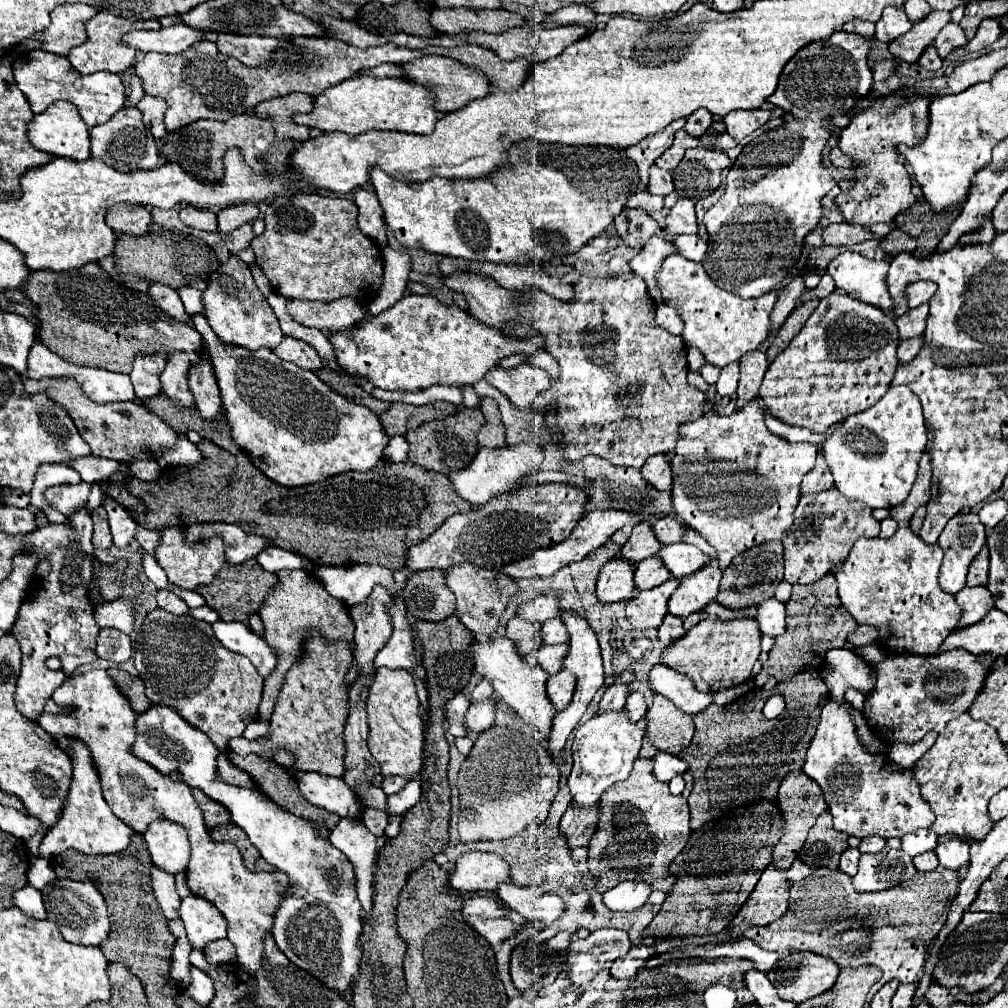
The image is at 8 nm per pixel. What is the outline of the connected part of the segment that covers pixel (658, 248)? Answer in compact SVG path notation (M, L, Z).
M652 237L646 247L642 249L642 253L638 253L632 261L630 261L630 267L636 275L640 275L646 285L648 285L648 293L650 297L660 303L660 291L656 287L656 271L660 269L664 257L672 255L672 253L678 253L678 249L674 249L672 243L666 243L664 239L660 237Z

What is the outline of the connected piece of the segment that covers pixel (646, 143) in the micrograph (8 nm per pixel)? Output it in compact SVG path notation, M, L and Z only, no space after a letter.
M684 119L672 121L664 131L654 133L654 135L642 139L638 145L626 149L626 155L638 165L642 187L648 185L648 175L650 175L648 171L650 171L650 167L654 165L654 161L672 145L674 133L676 133L678 129L682 129L682 127L684 127Z

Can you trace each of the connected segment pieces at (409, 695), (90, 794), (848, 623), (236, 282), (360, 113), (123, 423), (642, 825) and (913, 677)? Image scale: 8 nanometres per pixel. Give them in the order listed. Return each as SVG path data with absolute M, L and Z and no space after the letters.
M378 669L366 701L368 713L368 749L380 765L380 773L402 775L414 779L422 769L424 747L424 721L420 717L420 703L416 695L414 677L402 669Z
M70 737L68 741L70 741L68 753L74 765L74 777L72 777L72 785L64 801L64 809L58 817L58 823L52 829L48 829L40 845L40 855L46 859L52 859L54 855L66 849L76 849L86 855L110 855L110 853L124 851L130 845L130 837L134 831L128 829L126 823L122 823L106 805L102 791L100 791L98 773L94 769L94 761L90 757L88 747L74 737Z
M832 573L810 585L794 585L792 597L786 603L786 623L786 633L776 639L766 667L754 679L754 685L758 689L768 681L768 677L782 675L782 679L788 679L802 671L806 665L822 665L826 651L834 647L844 647L848 633L858 627L852 615L842 609L836 577Z
M230 257L228 263L224 263L210 277L208 289L202 293L202 301L204 301L204 317L208 319L210 327L224 345L244 347L250 351L256 351L260 347L274 349L284 337L274 317L274 311L256 289L248 265L238 257Z
M350 77L334 87L328 87L314 99L312 113L292 117L294 123L306 125L320 131L344 131L350 135L360 135L366 131L382 129L382 131L402 131L416 135L430 135L434 131L434 123L438 121L438 113L432 107L434 97L422 85L406 81L402 77L374 79L374 77Z
M22 377L22 381L28 393L48 393L50 399L54 399L68 411L82 439L90 445L92 455L126 463L134 463L138 459L158 459L160 453L172 447L178 439L176 431L170 425L166 425L158 415L150 413L146 405L140 401L104 403L104 405L94 403L82 393L80 385L72 377L60 377L60 379L44 377L40 381Z
M638 759L634 763L634 771L626 781L614 783L602 797L600 797L600 807L602 807L602 817L598 823L596 833L590 839L588 845L588 867L592 875L598 879L596 891L606 893L608 889L616 887L622 881L644 881L650 883L652 889L660 891L670 891L674 885L674 877L668 873L668 867L672 859L684 849L692 829L690 829L690 815L688 815L688 803L682 799L682 795L672 795L668 791L668 783L660 783L654 773L652 773L652 759Z
M966 649L942 651L928 657L898 655L876 665L876 687L864 703L864 717L874 735L886 743L918 743L926 733L940 733L948 721L966 713L980 693L986 667Z

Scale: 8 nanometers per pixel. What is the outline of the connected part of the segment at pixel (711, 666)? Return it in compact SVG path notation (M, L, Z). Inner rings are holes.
M706 617L682 639L666 647L664 663L682 675L688 675L696 689L714 693L718 687L734 687L750 679L752 667L760 655L760 637L762 633L758 629L758 621L752 617L736 617L732 621Z

